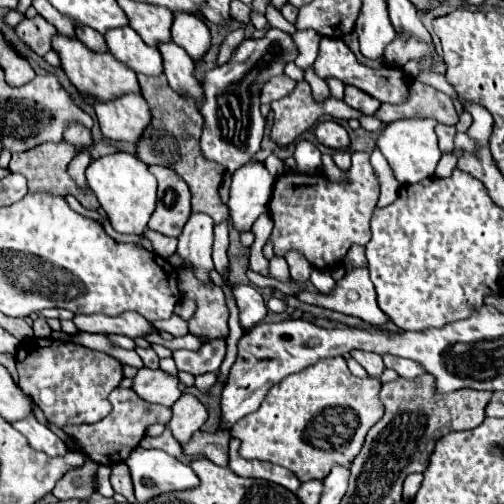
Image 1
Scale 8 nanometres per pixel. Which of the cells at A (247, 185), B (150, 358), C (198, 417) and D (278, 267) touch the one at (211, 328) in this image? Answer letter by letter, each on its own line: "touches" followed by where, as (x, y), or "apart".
A: apart
B: apart
C: apart
D: apart

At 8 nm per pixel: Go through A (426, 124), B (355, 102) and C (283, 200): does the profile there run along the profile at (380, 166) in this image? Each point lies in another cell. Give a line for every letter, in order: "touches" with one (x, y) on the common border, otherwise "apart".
A: touches (389, 166)
B: apart
C: touches (377, 179)

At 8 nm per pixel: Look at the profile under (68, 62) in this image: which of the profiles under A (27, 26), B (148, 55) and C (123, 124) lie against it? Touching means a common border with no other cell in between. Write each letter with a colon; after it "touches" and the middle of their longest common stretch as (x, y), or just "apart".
A: touches (51, 40)
B: touches (122, 62)
C: touches (118, 97)

